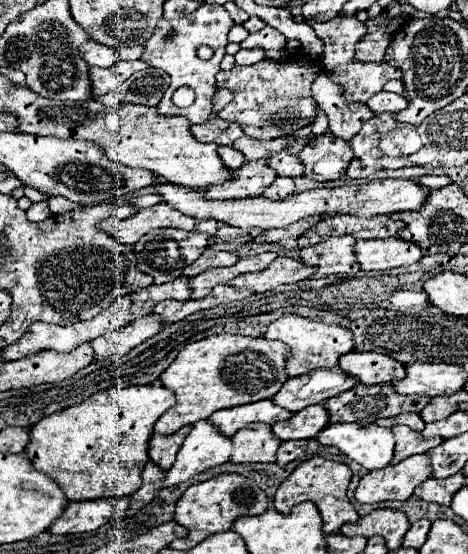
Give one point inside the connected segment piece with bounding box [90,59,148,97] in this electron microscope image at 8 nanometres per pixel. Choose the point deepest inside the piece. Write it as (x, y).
(103, 80)

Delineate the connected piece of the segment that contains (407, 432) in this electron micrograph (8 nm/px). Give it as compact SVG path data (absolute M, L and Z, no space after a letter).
M396 425L392 427L392 433L396 437L396 449L394 449L394 457L390 463L400 463L402 459L410 457L410 455L418 455L418 453L426 453L432 447L440 445L444 439L442 437L434 437L434 439L424 439L418 431L412 431L406 425Z

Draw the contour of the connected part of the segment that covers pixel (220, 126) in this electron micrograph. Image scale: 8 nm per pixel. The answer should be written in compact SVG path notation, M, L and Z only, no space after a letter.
M212 117L210 121L206 121L202 125L192 125L190 131L198 141L216 143L216 145L232 145L236 139L240 139L244 135L240 125L222 121L220 117Z

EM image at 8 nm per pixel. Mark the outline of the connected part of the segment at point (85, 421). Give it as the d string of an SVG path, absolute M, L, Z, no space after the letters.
M114 385L94 393L94 397L88 397L80 405L40 419L34 427L30 427L30 441L24 453L38 471L46 473L54 483L58 483L58 487L62 487L68 501L128 497L140 487L140 471L148 463L148 439L152 437L152 425L174 403L174 393L162 385Z

